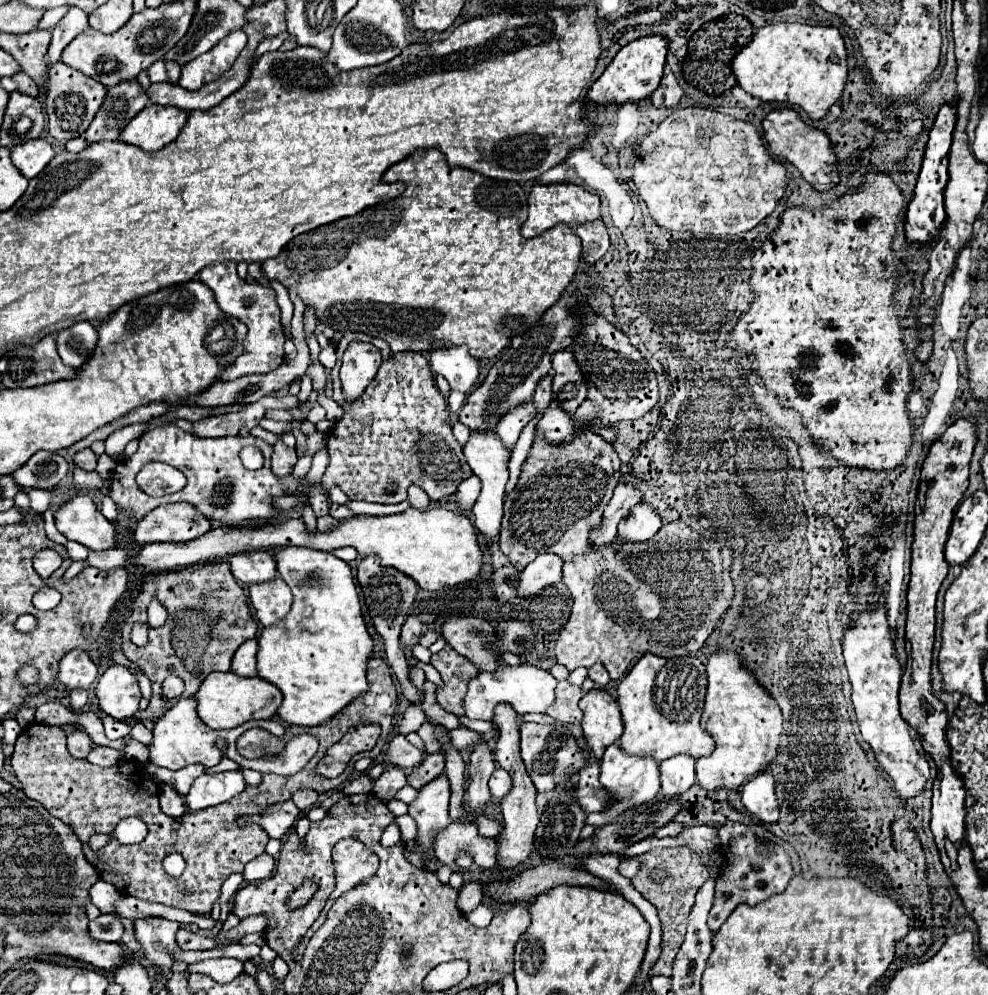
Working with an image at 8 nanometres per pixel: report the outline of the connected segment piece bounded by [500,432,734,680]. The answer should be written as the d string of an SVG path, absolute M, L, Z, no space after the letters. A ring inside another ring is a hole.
M584 432L572 442L562 442L558 446L536 438L530 456L522 466L520 480L508 494L508 508L504 510L500 530L500 550L518 570L544 552L554 552L564 558L562 582L568 586L574 604L568 622L556 640L556 660L568 670L578 666L590 668L596 662L602 662L612 680L622 678L634 662L648 652L662 658L696 654L734 596L734 584L730 578L732 550L720 542L702 538L682 522L664 524L648 542L614 540L606 548L592 548L588 532L602 520L602 512L608 504L608 484L618 482L620 458L612 444L596 432Z

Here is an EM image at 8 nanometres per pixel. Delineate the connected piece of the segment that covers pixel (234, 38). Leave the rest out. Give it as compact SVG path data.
M242 30L230 32L230 36L226 36L226 40L220 40L210 52L188 62L182 68L182 76L180 76L178 84L186 90L198 90L204 84L220 78L220 74L230 70L230 66L236 62L236 58L238 58L240 50L244 50L246 42L248 42L248 38Z

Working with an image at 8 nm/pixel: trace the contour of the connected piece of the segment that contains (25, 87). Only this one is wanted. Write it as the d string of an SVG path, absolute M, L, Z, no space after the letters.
M16 72L16 74L12 74L12 80L18 84L18 92L22 92L26 96L34 96L34 98L38 96L38 86L36 86L36 82L28 74Z

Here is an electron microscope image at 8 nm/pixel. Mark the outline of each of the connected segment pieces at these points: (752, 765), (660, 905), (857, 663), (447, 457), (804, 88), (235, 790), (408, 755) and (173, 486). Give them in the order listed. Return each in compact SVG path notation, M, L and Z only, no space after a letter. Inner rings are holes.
M714 652L706 662L708 674L708 692L702 714L702 728L714 738L716 748L710 756L704 756L696 762L696 780L704 790L736 790L746 780L758 776L766 766L774 762L778 740L782 734L782 714L778 704L768 696L768 692L756 682L756 678L740 666L740 660L734 652Z
M680 846L680 848L672 848L672 850L652 850L652 852L646 852L644 854L644 866L640 866L640 872L632 878L632 886L646 898L650 900L656 908L658 908L658 916L660 916L660 922L662 922L662 954L660 958L656 960L656 964L650 968L650 976L656 976L656 974L664 974L664 976L670 976L670 968L672 968L672 962L674 962L674 956L684 940L684 934L686 934L686 918L688 918L688 912L694 904L694 896L698 892L698 888L714 874L714 870L718 870L720 862L714 866L706 866L702 856L698 856L694 850L690 850L688 846ZM656 868L662 868L668 872L668 878L664 878L662 882L654 882L650 878L650 872L656 870Z
M884 598L878 600L878 606L868 606L866 612L854 614L852 620L854 626L844 634L844 660L852 682L852 702L856 708L862 738L874 750L874 756L882 770L892 778L898 796L914 798L924 790L928 782L930 764L916 752L908 732L908 724L898 712L898 688L902 672L890 638Z
M344 334L342 340L336 346L337 362L332 368L332 398L342 406L344 416L334 424L334 428L328 432L328 444L326 448L330 450L330 464L324 472L322 478L322 488L330 490L334 486L342 488L350 500L366 500L366 502L380 502L380 504L398 504L406 498L406 488L410 484L420 486L430 500L440 500L444 496L450 496L456 492L458 482L466 480L472 472L470 466L462 454L462 446L456 442L452 436L452 426L450 426L450 412L446 408L446 402L442 394L438 392L428 360L422 354L416 352L402 352L394 354L388 344L380 338L372 338L366 334ZM352 340L368 340L382 352L382 366L376 378L370 382L366 392L356 400L356 402L346 402L342 398L341 382L339 380L339 371L342 364L342 350ZM390 484L396 484L396 492L390 494L386 488Z
M778 22L758 28L752 40L736 54L732 60L732 72L742 90L760 98L762 102L788 102L800 106L812 120L820 120L826 116L830 106L840 100L844 90L848 68L846 68L846 48L840 32L836 28L824 26L808 26L808 24L790 24Z
M240 770L220 772L220 774L202 774L200 778L196 778L190 792L186 794L186 806L190 810L216 806L240 796L244 788L246 788L246 780Z
M402 734L394 736L392 742L388 744L388 752L386 752L388 760L392 764L396 764L402 770L414 770L422 764L422 752L418 748L414 748Z
M154 462L154 464L146 464L138 472L136 482L150 496L164 496L178 492L186 484L186 478L180 470L172 470L168 464Z

